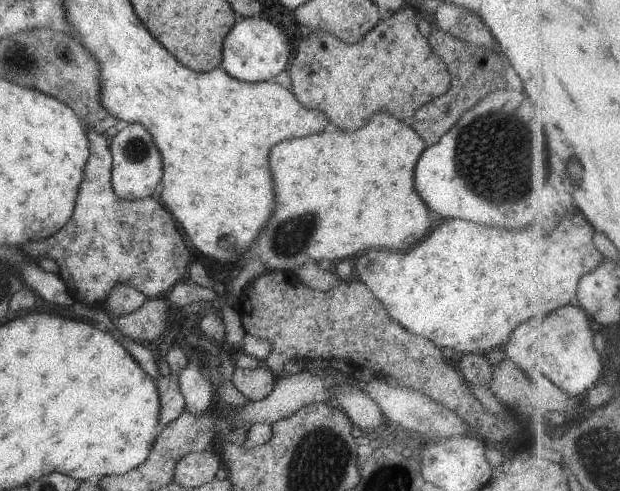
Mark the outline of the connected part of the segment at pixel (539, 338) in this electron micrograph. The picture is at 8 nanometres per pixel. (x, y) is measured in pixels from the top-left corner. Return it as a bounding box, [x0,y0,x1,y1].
[503,305,602,398]

